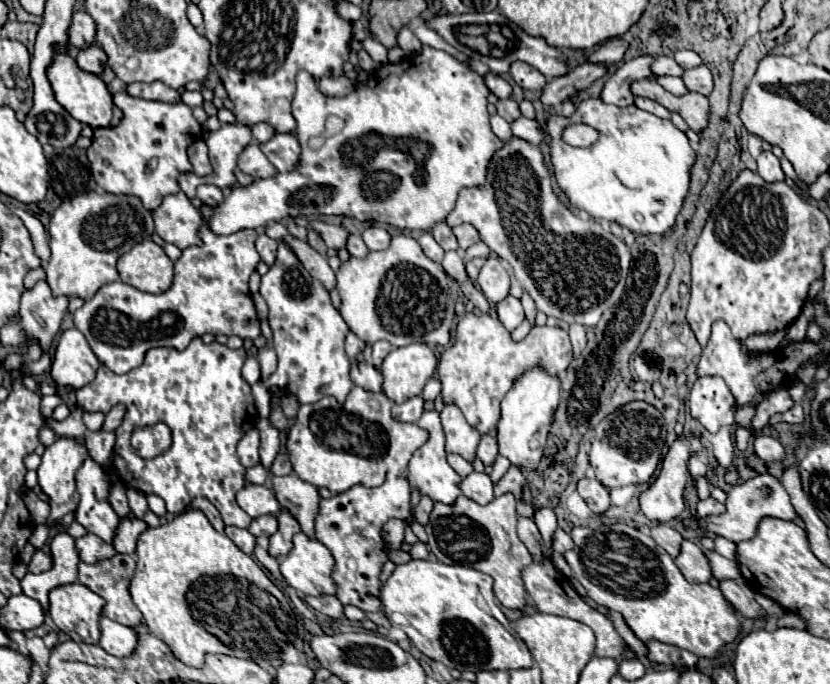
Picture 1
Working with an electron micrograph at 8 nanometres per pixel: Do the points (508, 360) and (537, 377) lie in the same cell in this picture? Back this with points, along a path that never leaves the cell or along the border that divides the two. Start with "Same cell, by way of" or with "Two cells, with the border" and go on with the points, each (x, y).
Two cells, with the border (508, 392), (510, 388), (513, 388), (518, 376), (521, 376), (525, 371), (529, 371), (533, 367), (544, 367), (551, 375), (562, 378)

